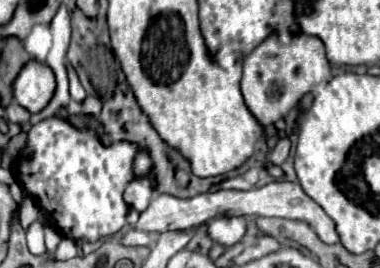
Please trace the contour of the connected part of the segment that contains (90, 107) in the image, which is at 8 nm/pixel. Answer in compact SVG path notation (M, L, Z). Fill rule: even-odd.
M87 97L83 101L83 113L87 115L99 115L101 109L103 109L103 101L99 97Z

